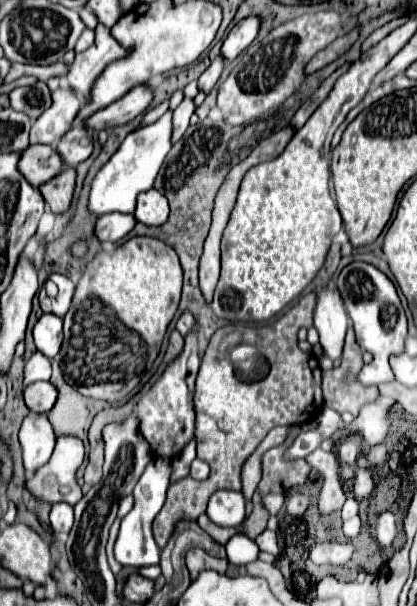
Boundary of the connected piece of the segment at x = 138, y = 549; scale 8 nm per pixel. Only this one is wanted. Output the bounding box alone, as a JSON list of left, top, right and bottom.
[114,458,172,566]

